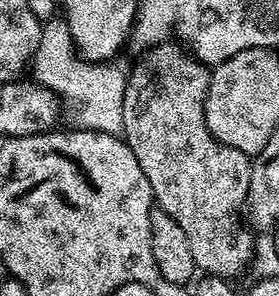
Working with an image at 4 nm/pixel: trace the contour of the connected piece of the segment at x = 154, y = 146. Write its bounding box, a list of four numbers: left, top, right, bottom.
[122,40,255,280]

